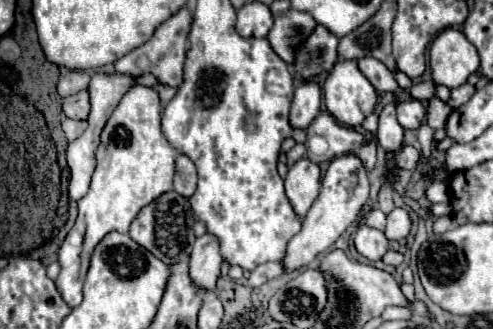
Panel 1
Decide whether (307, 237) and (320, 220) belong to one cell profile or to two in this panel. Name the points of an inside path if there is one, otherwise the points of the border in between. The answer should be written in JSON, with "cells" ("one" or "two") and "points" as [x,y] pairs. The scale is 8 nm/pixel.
{"cells":"one","points":[[315,229]]}

